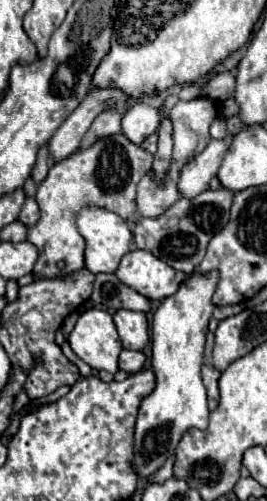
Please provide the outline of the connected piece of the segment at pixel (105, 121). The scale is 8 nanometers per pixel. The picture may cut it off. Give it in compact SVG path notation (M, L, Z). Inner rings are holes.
M107 109L101 115L95 117L93 125L89 127L87 135L83 137L81 147L89 147L91 143L95 143L95 139L103 137L103 135L115 135L121 131L121 111L119 109Z

